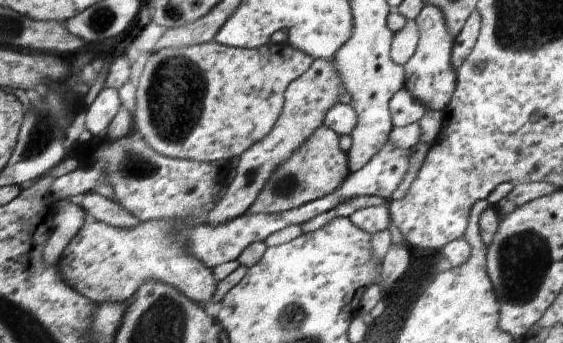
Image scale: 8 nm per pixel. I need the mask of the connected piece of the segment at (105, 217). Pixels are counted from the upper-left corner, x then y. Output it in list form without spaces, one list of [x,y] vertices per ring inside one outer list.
[[[87,193],[83,196],[83,201],[79,206],[83,207],[83,210],[90,213],[97,221],[117,227],[117,229],[133,229],[133,227],[141,225],[141,221],[137,217],[133,217],[117,202],[101,194]]]

